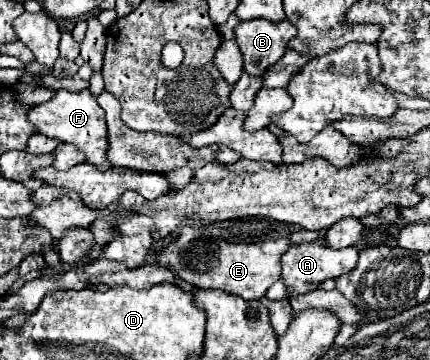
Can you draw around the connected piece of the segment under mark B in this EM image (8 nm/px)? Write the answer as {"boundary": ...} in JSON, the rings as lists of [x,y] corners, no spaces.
{"boundary":[[[253,18],[239,22],[235,42],[243,54],[243,70],[249,76],[261,76],[265,68],[273,66],[285,54],[285,42],[289,42],[289,38],[293,38],[293,24],[289,20],[271,22]]]}

